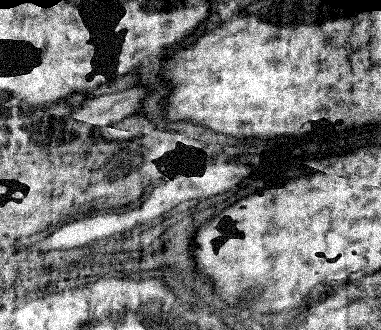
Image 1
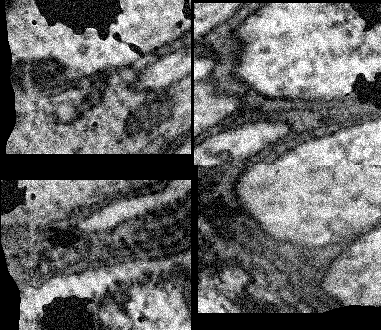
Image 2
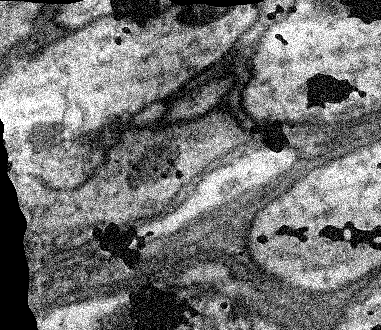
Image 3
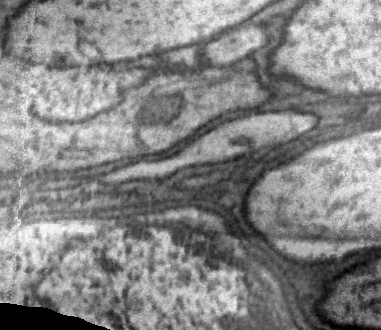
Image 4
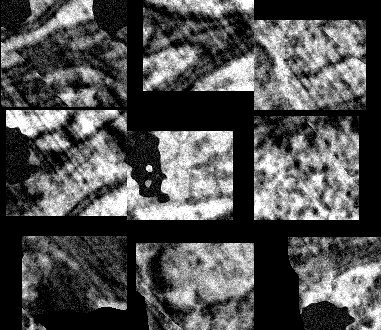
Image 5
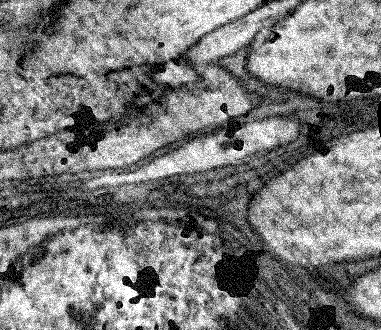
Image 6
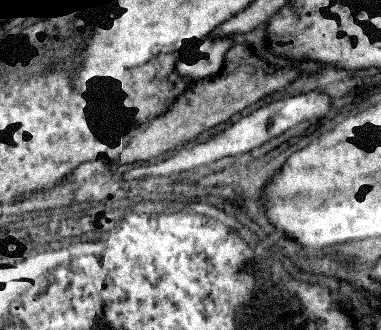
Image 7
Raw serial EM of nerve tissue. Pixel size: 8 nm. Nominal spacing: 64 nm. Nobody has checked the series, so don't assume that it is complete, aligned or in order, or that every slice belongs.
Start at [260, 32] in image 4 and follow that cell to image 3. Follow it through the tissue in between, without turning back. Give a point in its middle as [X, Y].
[200, 101]

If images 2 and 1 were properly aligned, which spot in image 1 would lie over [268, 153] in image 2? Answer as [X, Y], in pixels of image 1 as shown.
[248, 188]

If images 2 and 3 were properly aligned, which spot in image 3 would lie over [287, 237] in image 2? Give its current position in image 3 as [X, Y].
[287, 291]

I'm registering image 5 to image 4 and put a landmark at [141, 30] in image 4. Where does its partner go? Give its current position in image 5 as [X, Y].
[243, 266]

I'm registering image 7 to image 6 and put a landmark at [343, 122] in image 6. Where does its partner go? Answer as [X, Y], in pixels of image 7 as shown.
[359, 96]

